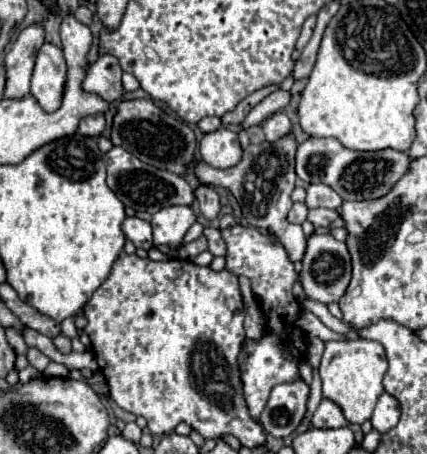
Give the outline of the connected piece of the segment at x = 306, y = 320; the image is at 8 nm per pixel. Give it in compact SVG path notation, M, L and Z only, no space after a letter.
M302 312L302 314L300 314L298 326L302 328L304 334L308 334L308 336L318 336L318 338L324 340L324 342L328 342L328 340L358 340L358 338L360 338L360 334L358 334L356 330L350 330L350 332L346 332L346 334L336 334L336 332L332 332L330 328L326 328L326 326L324 326L314 314L310 314L310 312Z

